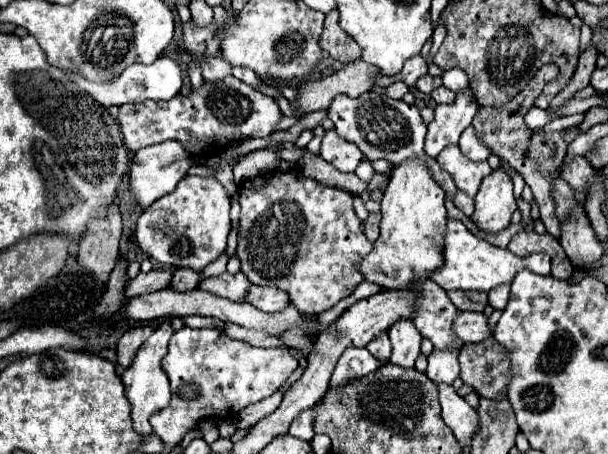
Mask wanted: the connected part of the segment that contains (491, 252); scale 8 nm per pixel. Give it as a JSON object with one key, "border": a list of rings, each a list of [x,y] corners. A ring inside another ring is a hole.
{"border":[[[447,219],[447,233],[445,233],[445,245],[443,245],[443,265],[431,273],[431,281],[435,281],[439,287],[443,287],[445,291],[451,289],[463,289],[463,291],[489,291],[501,283],[511,283],[515,273],[521,269],[531,269],[539,275],[549,275],[549,255],[537,253],[537,255],[529,255],[529,257],[517,257],[513,255],[509,249],[501,249],[495,247],[479,237],[475,237],[473,233],[469,233],[469,229],[457,221],[457,219]]]}

